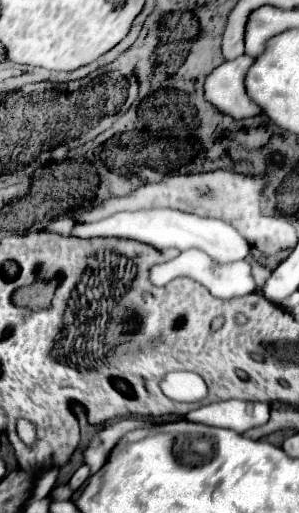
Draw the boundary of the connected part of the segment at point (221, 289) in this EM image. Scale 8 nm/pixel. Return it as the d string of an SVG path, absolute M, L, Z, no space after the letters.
M187 249L183 251L181 255L177 255L175 259L163 263L163 265L157 265L153 269L153 275L151 279L159 285L165 285L177 277L191 277L191 279L197 279L199 283L203 283L215 297L221 297L221 299L231 299L231 297L247 295L256 290L251 265L247 261L233 261L233 263L213 263L207 253L203 253L201 249Z

